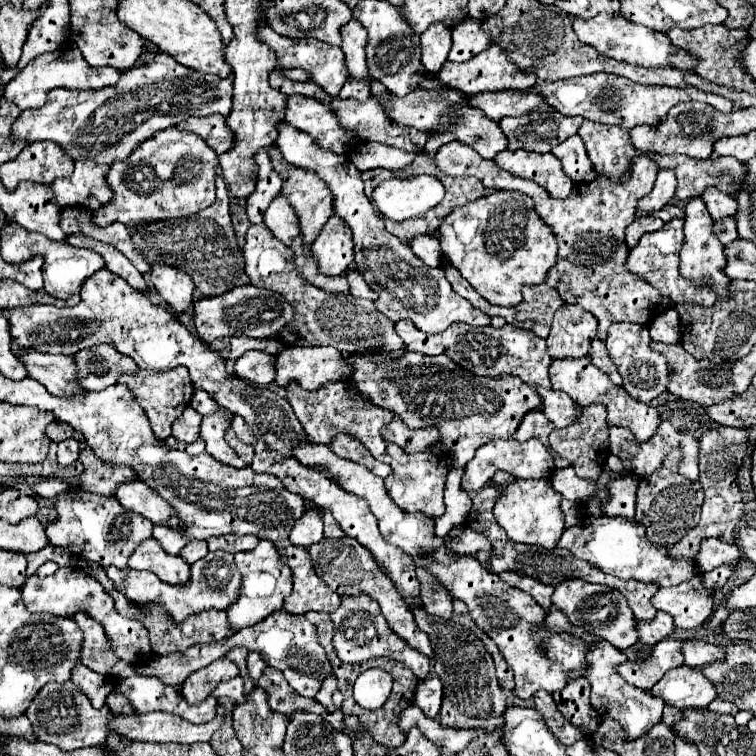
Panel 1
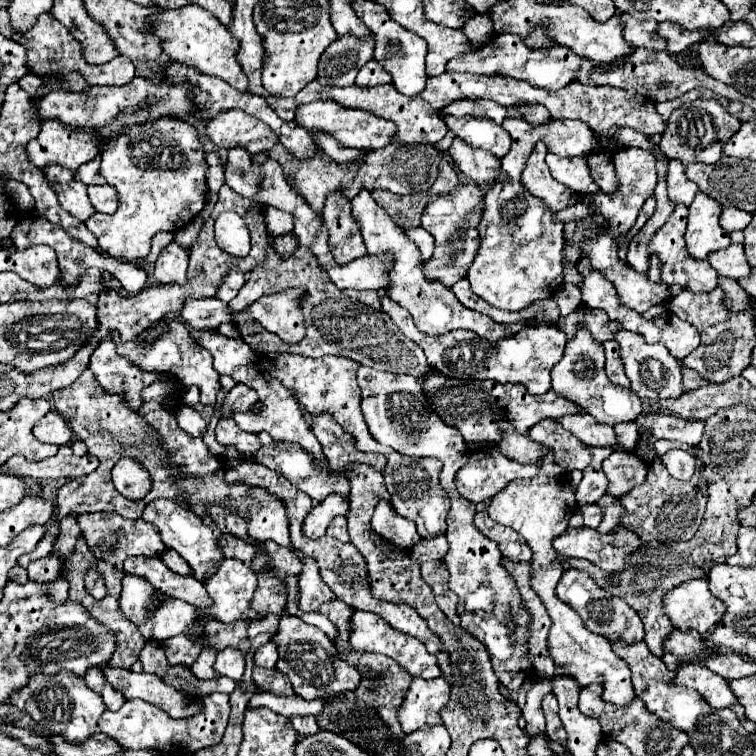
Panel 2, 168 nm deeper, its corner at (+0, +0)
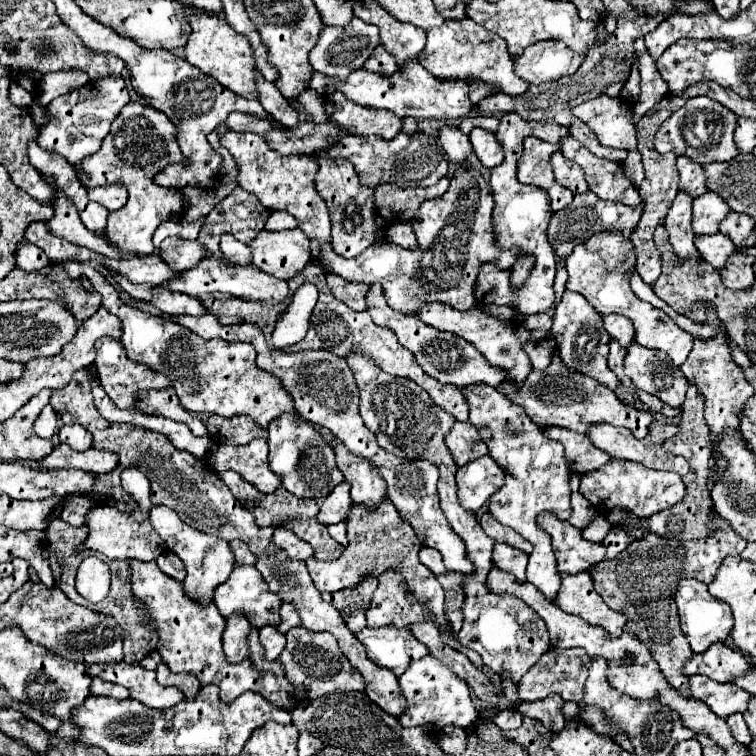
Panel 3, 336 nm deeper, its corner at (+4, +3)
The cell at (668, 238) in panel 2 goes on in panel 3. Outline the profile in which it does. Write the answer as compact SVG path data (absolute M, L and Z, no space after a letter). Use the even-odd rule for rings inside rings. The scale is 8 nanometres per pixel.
M679 192L665 218L665 228L669 232L671 246L681 260L699 256L699 252L693 244L695 236L693 236L693 228L691 228L691 220L693 220L691 204L693 204L693 198L685 192Z

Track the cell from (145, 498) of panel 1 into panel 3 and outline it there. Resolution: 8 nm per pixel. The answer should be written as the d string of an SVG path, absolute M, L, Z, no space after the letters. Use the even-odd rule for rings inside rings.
M153 506L149 520L153 528L157 530L157 534L167 542L167 548L175 552L187 568L187 578L183 582L185 594L189 594L189 598L193 600L199 600L201 606L211 604L215 588L223 584L229 578L229 572L233 572L235 568L235 556L233 556L229 542L225 542L223 538L211 536L211 534L203 534L199 530L193 530L167 506Z

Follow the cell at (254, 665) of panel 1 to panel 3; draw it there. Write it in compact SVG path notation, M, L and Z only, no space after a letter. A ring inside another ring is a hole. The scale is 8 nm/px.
M265 626L259 630L259 638L265 648L267 660L277 660L285 648L285 636L281 632L277 632L275 626Z

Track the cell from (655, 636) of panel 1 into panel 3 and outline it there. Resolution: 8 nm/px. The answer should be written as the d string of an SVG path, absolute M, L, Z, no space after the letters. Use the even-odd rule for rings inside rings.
M713 644L707 652L693 654L693 658L685 664L683 674L703 674L715 682L727 684L745 676L749 670L753 670L753 664L743 656L743 652L725 644Z

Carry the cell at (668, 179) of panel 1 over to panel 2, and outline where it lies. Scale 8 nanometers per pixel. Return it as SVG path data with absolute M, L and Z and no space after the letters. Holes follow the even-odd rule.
M669 161L667 165L667 193L671 203L689 205L699 191L693 181L685 177L685 165L681 161Z

